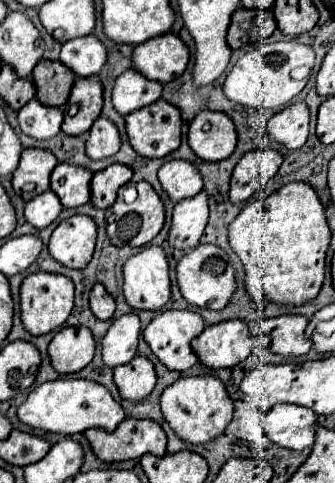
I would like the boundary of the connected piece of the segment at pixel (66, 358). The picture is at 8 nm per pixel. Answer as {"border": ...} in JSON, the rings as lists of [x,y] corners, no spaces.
{"border":[[[84,325],[60,329],[48,347],[52,367],[60,375],[68,375],[84,369],[92,361],[94,351],[96,351],[94,335]]]}

